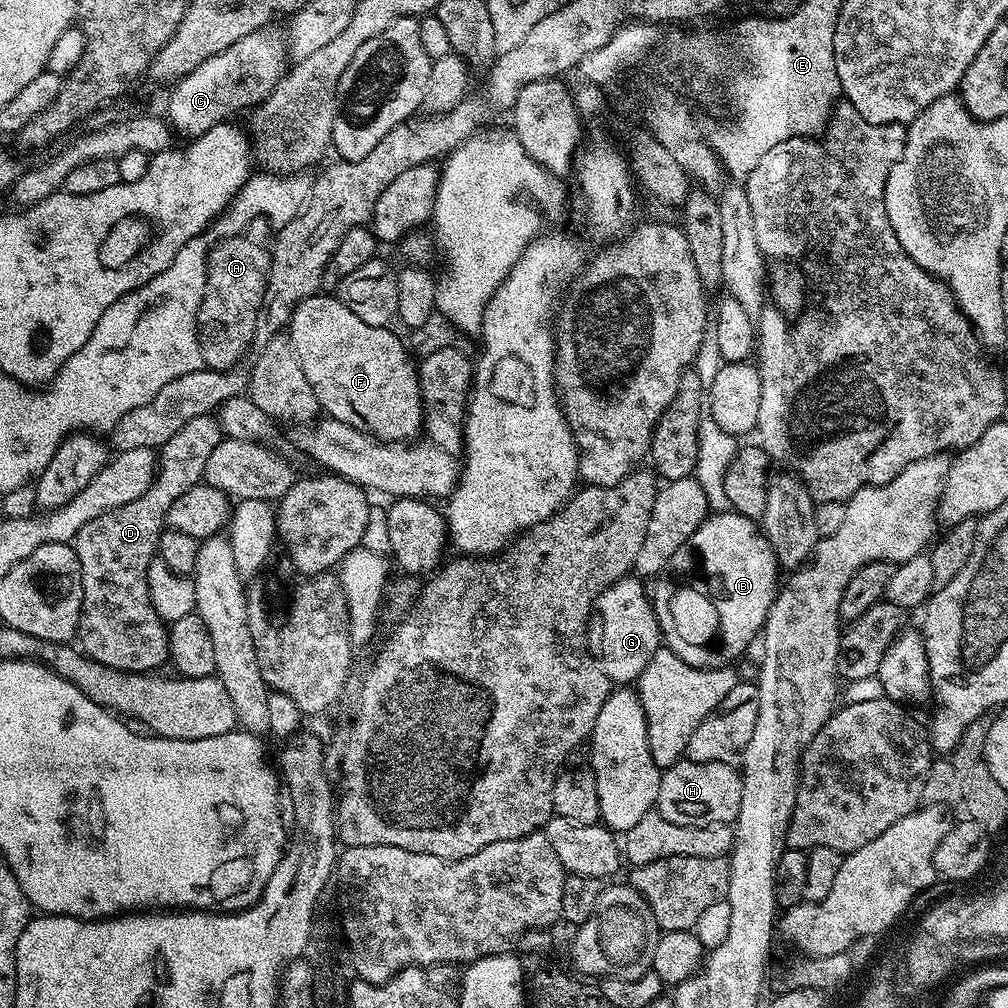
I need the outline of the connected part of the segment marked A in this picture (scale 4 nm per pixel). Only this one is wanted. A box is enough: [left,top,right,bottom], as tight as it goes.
[196,234,272,372]

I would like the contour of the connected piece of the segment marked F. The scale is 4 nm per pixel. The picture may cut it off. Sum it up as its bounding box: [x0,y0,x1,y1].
[286,294,424,444]

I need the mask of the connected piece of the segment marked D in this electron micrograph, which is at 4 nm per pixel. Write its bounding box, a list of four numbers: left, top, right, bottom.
[74,414,222,674]

